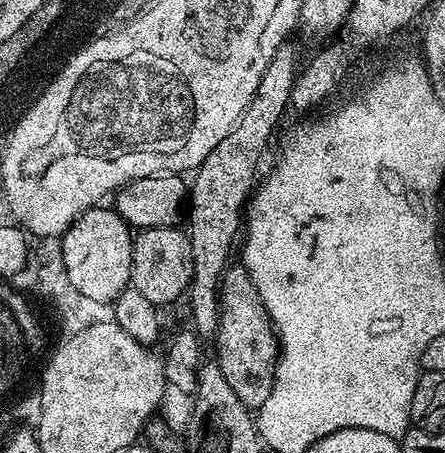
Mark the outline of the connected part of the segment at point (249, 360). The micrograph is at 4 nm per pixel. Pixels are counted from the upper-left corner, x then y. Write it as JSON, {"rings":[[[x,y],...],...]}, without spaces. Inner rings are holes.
{"rings":[[[232,264],[224,271],[219,282],[220,322],[214,341],[215,361],[226,376],[226,384],[234,388],[234,396],[249,408],[266,404],[276,374],[278,339],[270,316],[250,280],[250,272],[243,264]]]}

